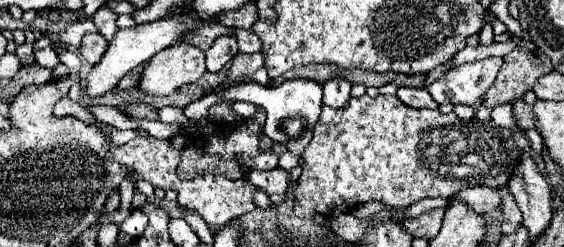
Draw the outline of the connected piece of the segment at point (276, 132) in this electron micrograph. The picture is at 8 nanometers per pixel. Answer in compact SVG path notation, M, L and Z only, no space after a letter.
M293 79L293 81L285 81L279 87L263 87L257 83L243 83L243 85L235 85L231 89L227 89L225 93L217 95L217 93L209 93L203 95L197 101L191 101L183 113L187 119L205 119L207 117L207 109L211 105L215 105L221 99L233 99L233 101L249 101L249 103L257 103L267 111L267 121L263 127L263 133L273 139L275 143L283 143L287 145L287 149L297 155L301 159L301 153L305 151L305 147L309 145L309 141L313 139L313 127L319 121L321 115L321 107L323 107L323 87L319 83L307 81L307 79Z

